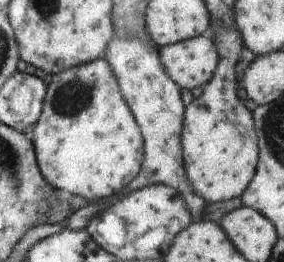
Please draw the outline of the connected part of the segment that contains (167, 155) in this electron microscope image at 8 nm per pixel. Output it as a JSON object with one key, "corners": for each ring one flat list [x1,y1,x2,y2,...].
{"corners":[[116,37,108,43,106,51,106,60,117,78,122,96,128,103,130,112,134,115,138,126,141,128,143,134,143,155,144,160,139,170,139,173,130,181,126,188,132,188,137,191,145,186,163,184,175,188,183,198,185,207,191,214,194,222,204,221,205,213,210,202,203,196,196,194,189,183,182,156,182,141,181,134,183,129,183,116,185,113,185,106,182,104,180,97,181,88,164,72,164,67,159,59,158,50,153,50,154,43,148,40,141,41,140,39,118,39]]}

